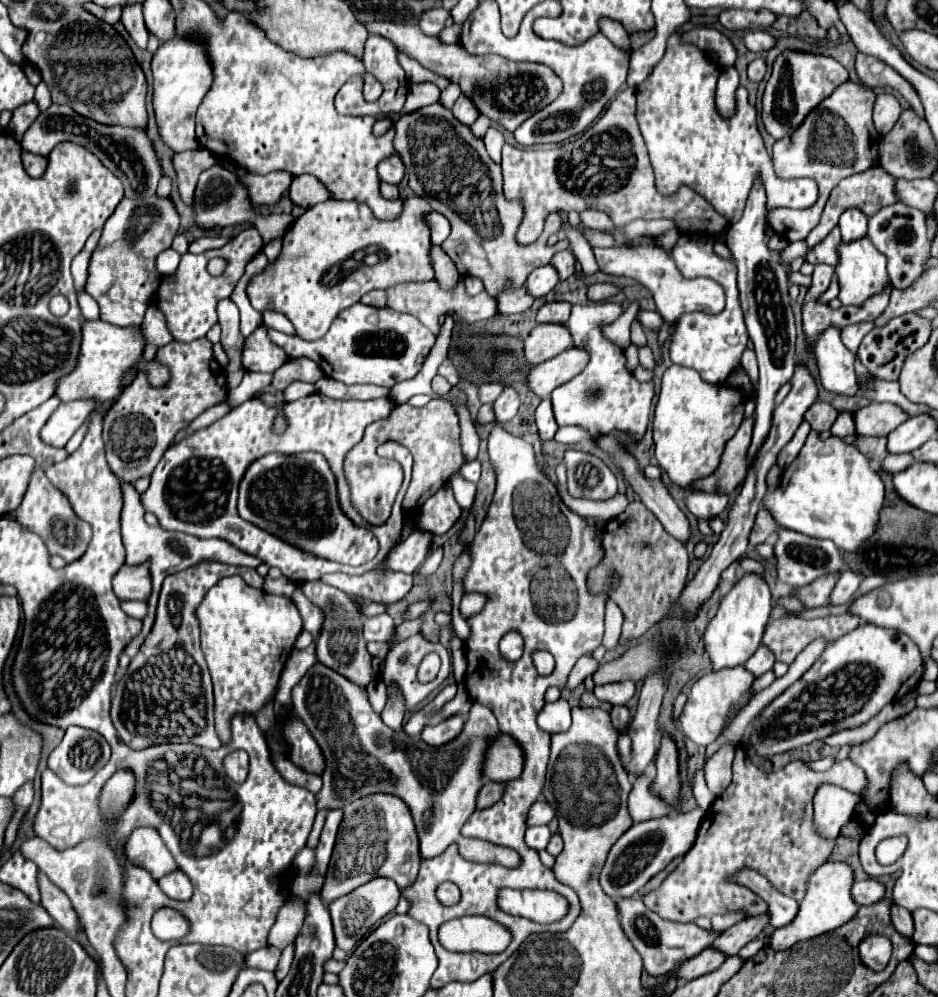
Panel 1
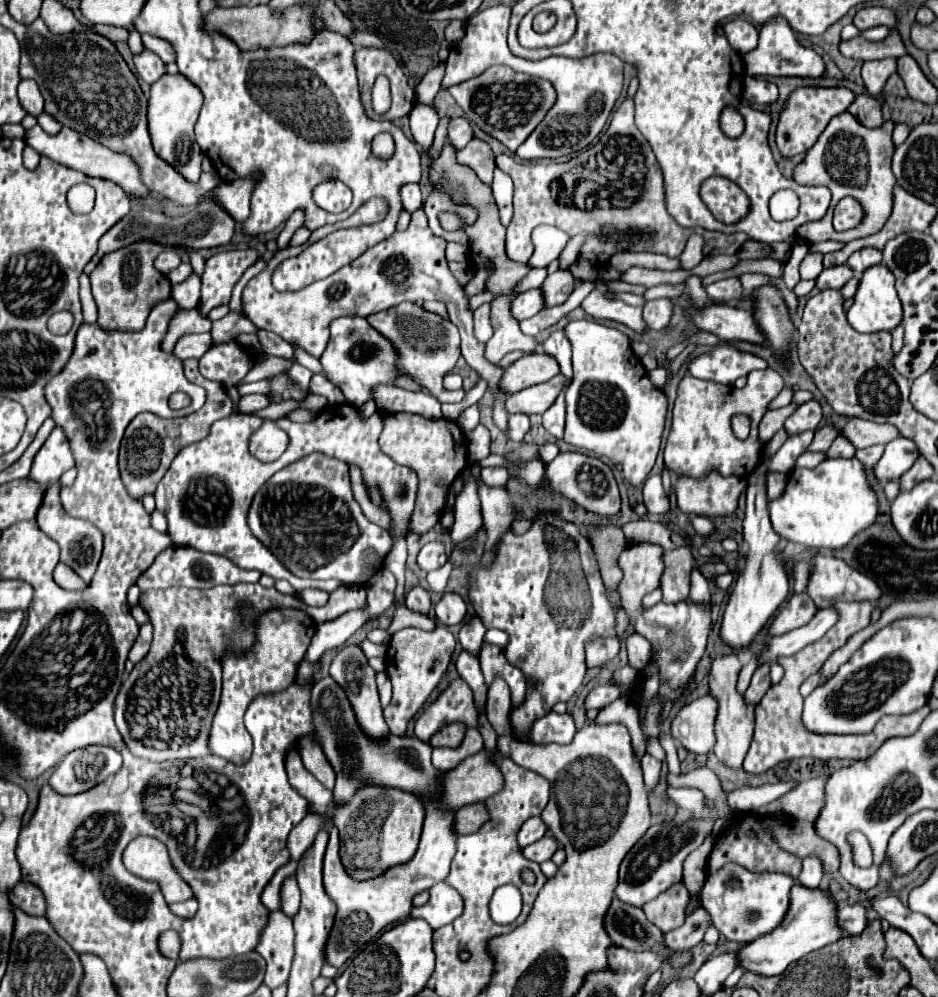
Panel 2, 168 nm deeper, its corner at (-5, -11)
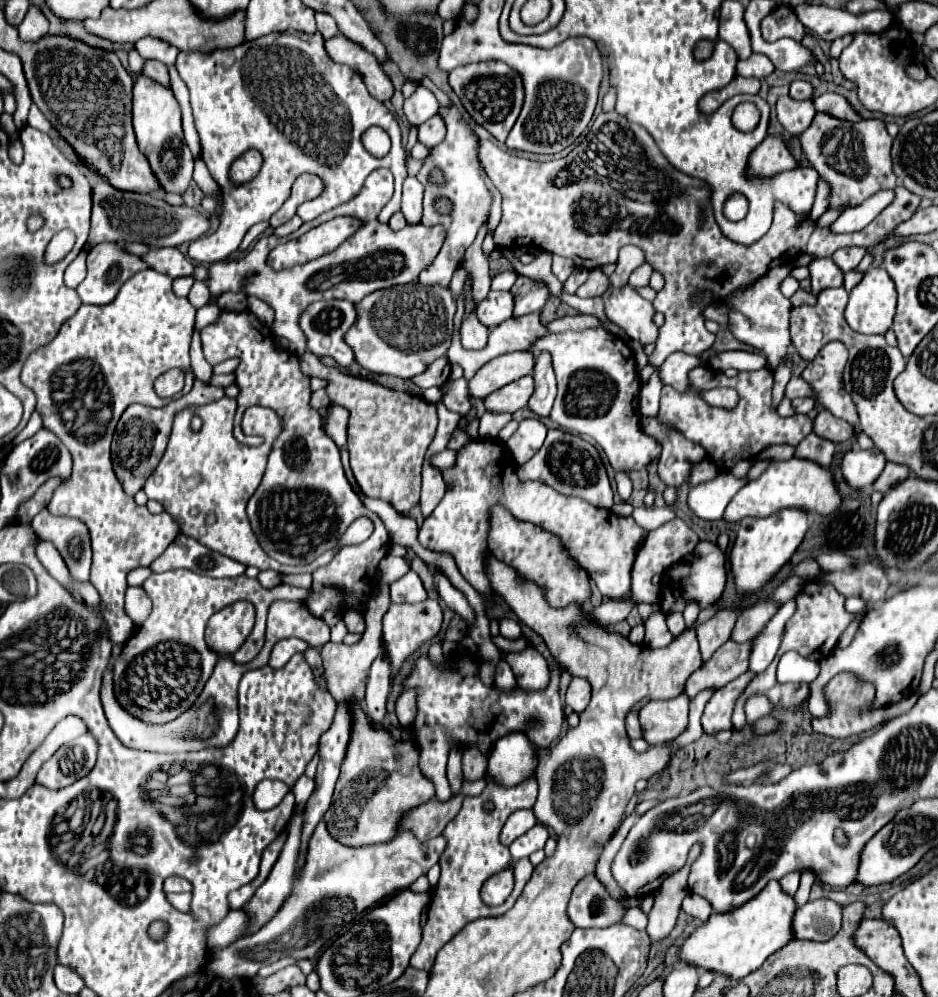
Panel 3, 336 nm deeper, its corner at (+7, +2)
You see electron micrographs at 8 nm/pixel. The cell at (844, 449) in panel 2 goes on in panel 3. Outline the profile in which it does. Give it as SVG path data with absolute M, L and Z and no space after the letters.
M812 432L796 446L796 454L794 456L820 462L822 466L830 466L834 452L836 452L836 444L834 442L830 442L826 438L820 438L818 434Z

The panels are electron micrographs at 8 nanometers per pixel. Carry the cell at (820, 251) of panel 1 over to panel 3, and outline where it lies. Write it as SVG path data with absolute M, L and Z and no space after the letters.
M816 258L808 264L808 270L812 280L812 294L818 294L828 286L842 286L844 282L844 274L832 258Z

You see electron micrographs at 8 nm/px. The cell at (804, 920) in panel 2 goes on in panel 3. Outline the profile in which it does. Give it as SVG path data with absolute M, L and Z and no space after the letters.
M772 880L756 898L752 898L752 902L740 906L740 910L732 910L732 914L712 914L706 924L696 928L682 946L682 962L690 962L740 980L756 972L770 954L794 940L796 910L798 904L794 896L786 894L778 880Z

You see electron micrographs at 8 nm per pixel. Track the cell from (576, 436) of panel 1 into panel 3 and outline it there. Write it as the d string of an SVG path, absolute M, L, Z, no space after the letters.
M522 420L518 430L506 442L508 450L512 452L512 458L518 464L528 462L528 458L532 458L540 450L540 446L546 438L546 430L548 428L538 420Z

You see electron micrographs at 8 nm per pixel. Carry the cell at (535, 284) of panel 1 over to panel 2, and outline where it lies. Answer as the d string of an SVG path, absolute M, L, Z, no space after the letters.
M530 289L522 295L518 295L514 301L512 301L512 317L516 321L524 321L524 319L530 319L534 317L538 311L544 309L544 299L542 299L542 293L540 289Z

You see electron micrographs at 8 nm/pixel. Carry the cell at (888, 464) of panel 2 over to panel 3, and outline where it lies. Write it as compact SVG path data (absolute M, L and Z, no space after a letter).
M850 450L842 460L842 474L850 482L852 488L870 488L878 474L884 470L886 456L876 450Z

